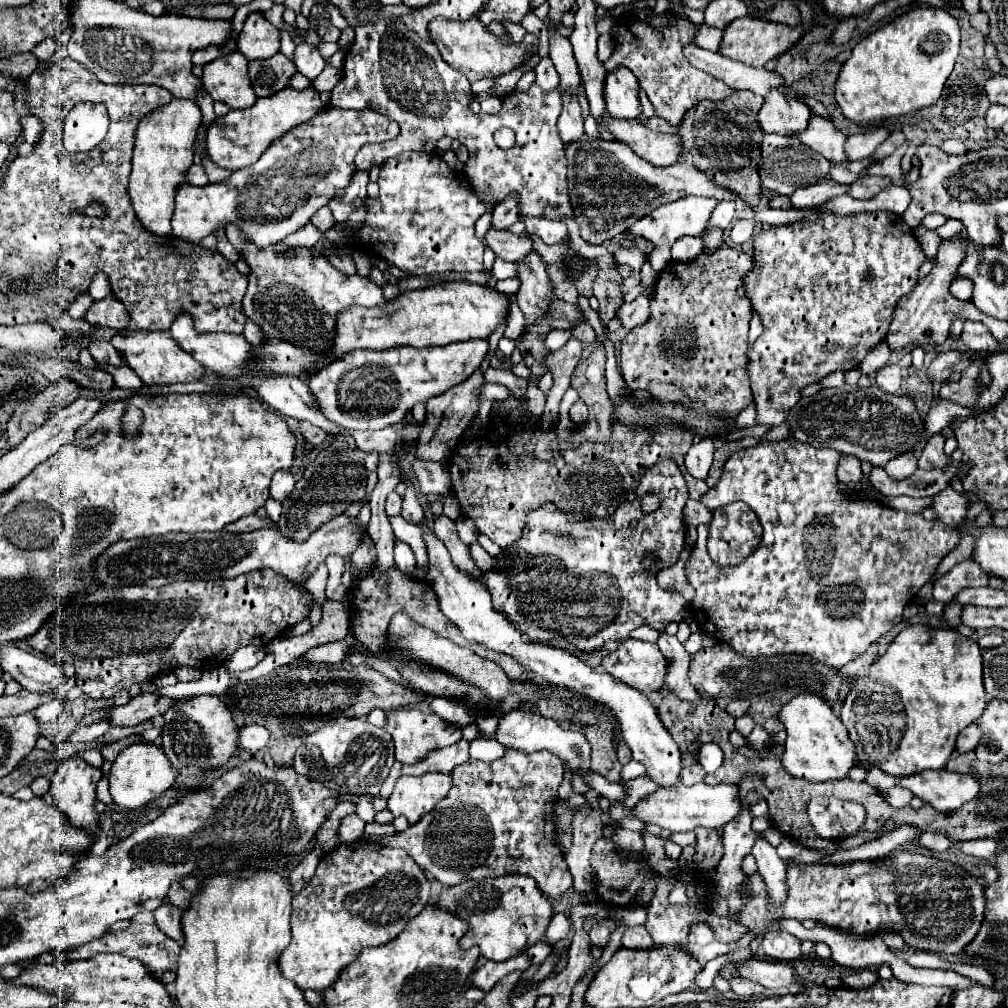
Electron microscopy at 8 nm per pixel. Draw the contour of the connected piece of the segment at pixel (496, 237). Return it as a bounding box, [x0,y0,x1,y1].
[484,229,534,261]

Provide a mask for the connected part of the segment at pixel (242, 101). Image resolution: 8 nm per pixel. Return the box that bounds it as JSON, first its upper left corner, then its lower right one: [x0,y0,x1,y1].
[202,51,256,109]

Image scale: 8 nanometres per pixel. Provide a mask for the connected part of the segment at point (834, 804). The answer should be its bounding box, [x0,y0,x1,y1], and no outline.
[806,797,866,841]

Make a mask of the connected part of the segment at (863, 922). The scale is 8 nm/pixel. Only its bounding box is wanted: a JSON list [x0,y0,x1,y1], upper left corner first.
[740,849,986,957]

